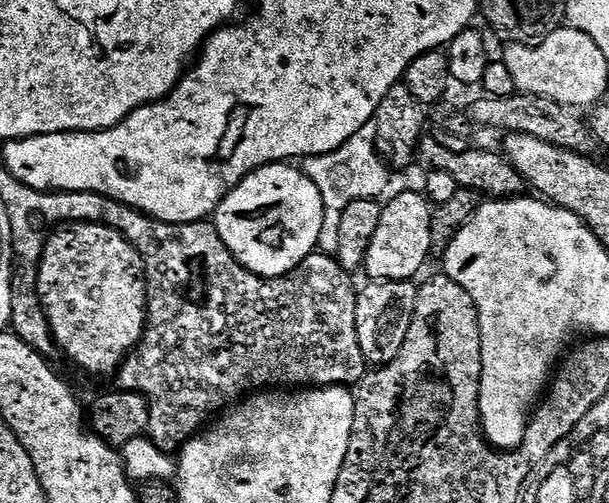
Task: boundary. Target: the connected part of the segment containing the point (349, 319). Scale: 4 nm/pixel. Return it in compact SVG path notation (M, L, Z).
M202 221L189 223L189 231L173 231L173 235L169 235L169 239L161 239L161 259L165 259L165 271L161 271L161 279L165 279L165 287L177 287L176 299L181 299L181 295L185 295L185 299L189 299L189 303L205 303L205 307L209 307L209 315L213 315L213 307L221 307L221 311L229 311L229 331L225 331L224 348L230 349L230 357L233 363L237 363L237 367L233 367L233 371L237 371L237 393L241 398L246 393L262 389L312 389L334 385L357 385L365 378L367 364L363 349L359 349L357 318L353 315L355 291L349 288L349 283L345 280L347 272L334 256L314 253L308 255L295 270L289 271L286 275L280 275L274 279L263 279L260 275L255 275L252 271L241 266L234 259L232 253L222 245L221 238L216 233L211 233L210 224Z

